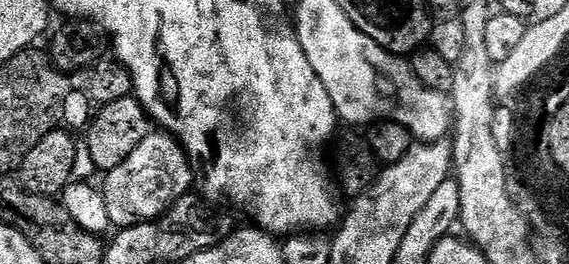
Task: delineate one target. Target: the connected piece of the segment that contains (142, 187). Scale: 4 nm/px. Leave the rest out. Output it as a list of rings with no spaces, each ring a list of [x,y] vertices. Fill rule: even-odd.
[[[165,131],[147,133],[136,151],[132,151],[132,155],[128,155],[128,159],[120,163],[120,167],[109,170],[105,177],[106,186],[101,186],[100,192],[108,207],[111,226],[119,230],[157,221],[182,196],[191,192],[190,184],[193,181],[195,184],[196,181],[190,158],[186,156],[182,146]]]

